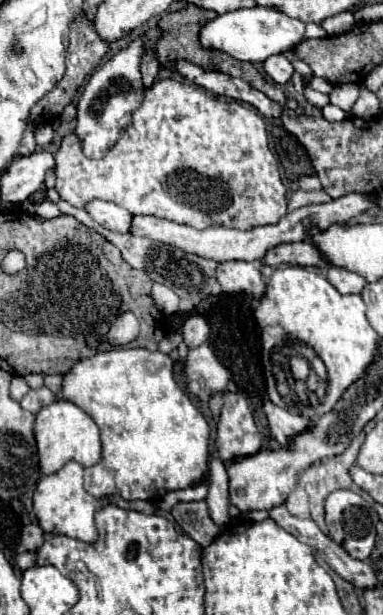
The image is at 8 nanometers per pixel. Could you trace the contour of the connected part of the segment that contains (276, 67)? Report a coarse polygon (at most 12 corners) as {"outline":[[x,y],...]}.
{"outline":[[271,55],[263,61],[265,73],[275,83],[287,83],[293,65],[285,55]]}

